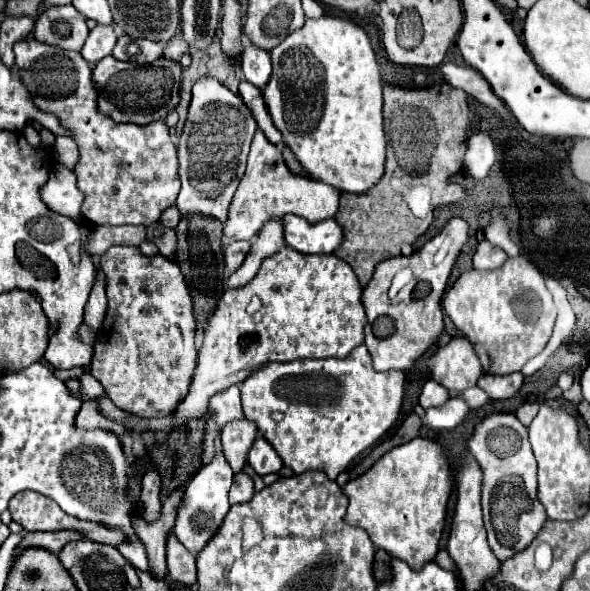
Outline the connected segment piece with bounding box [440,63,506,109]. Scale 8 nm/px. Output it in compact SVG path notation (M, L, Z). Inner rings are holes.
M444 63L440 67L442 71L442 77L448 85L452 87L458 87L458 89L464 89L470 97L474 97L478 103L486 105L486 107L496 107L496 109L502 109L506 107L504 101L500 101L494 91L490 89L488 81L482 77L482 73L478 73L476 69L470 69L470 67L458 67L454 63Z

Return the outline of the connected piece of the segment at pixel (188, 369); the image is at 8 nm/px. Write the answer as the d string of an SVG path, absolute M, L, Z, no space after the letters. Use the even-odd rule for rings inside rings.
M138 247L108 249L100 259L100 267L106 273L108 311L94 343L90 373L102 383L110 401L122 411L138 417L166 417L174 413L178 403L186 397L196 367L196 323L188 285L174 261L164 255L146 257Z

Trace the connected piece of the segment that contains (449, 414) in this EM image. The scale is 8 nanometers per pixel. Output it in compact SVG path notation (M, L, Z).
M454 397L448 399L444 405L440 407L430 407L426 409L422 421L430 431L442 431L442 429L454 429L456 425L460 425L468 413L468 405L464 403L462 397Z

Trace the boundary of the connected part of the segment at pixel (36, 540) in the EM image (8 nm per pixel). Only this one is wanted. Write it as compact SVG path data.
M56 531L56 533L26 533L24 539L20 541L20 545L16 547L14 551L14 557L12 557L12 563L16 561L16 557L24 551L24 549L30 549L30 547L40 547L40 549L46 549L50 553L60 553L60 549L68 543L68 541L78 541L82 535L76 533L76 531Z

